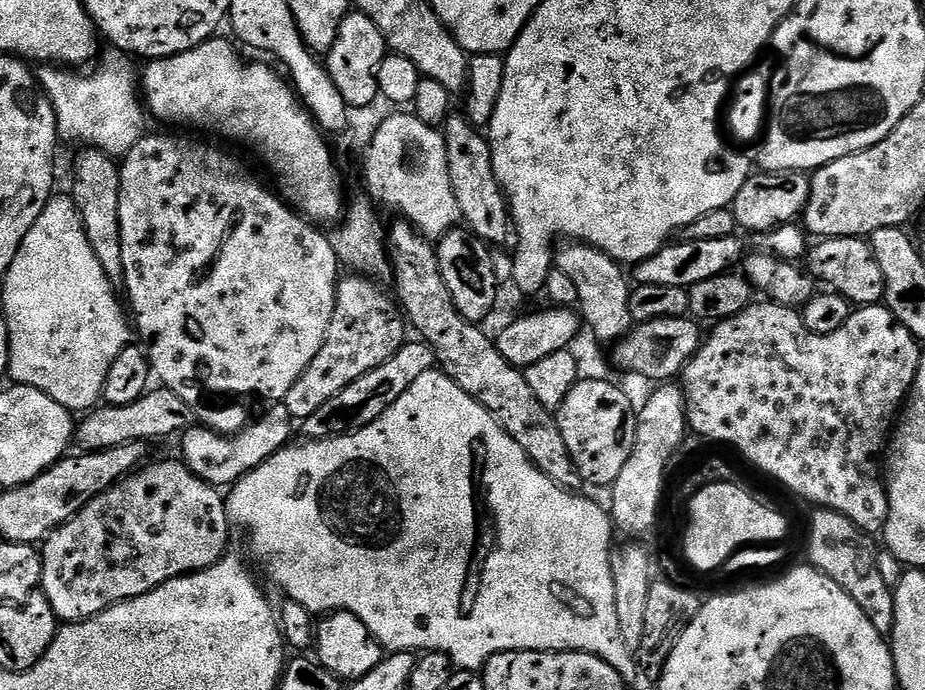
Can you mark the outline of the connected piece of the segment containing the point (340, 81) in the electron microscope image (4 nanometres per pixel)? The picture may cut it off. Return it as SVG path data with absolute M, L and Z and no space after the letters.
M349 11L342 26L338 26L338 38L334 38L334 46L330 46L326 54L330 78L334 86L338 86L338 94L346 98L349 108L367 106L380 94L379 68L389 52L388 43L382 38L382 30L378 30L378 26L374 26L366 14Z

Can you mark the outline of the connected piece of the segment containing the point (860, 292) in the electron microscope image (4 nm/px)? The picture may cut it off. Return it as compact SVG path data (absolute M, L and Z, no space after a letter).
M830 236L813 243L806 253L807 271L825 289L845 296L853 306L881 303L884 299L882 270L867 239L858 236Z

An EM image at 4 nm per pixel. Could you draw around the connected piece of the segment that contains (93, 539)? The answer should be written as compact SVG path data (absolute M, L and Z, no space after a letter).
M179 459L164 460L161 464L150 464L133 472L131 476L124 477L109 492L98 494L98 498L90 501L81 512L74 514L74 518L67 520L61 528L56 529L47 540L43 541L40 588L44 593L44 597L50 602L57 621L75 622L77 620L89 620L92 616L102 614L102 610L106 610L111 604L120 604L124 600L138 598L142 594L150 594L150 590L170 582L174 578L189 576L191 572L206 570L224 559L229 551L228 528L230 529L230 521L228 518L228 506L221 489L213 488L212 485L207 484L202 478L198 478Z

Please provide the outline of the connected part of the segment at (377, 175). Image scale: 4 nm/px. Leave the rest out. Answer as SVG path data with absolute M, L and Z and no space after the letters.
M395 112L380 126L363 156L364 188L373 203L400 211L428 240L438 242L462 222L450 183L445 138L437 127L424 124L412 112Z

